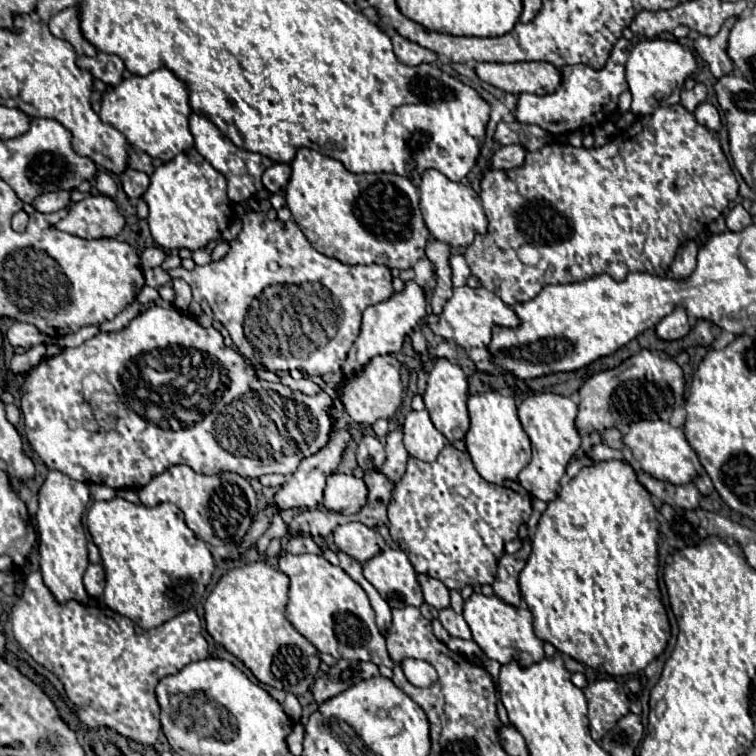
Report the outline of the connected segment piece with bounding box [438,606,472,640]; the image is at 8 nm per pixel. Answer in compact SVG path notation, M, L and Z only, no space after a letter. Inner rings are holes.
M450 606L440 610L438 614L438 620L442 622L442 626L448 630L450 636L458 636L458 638L464 638L464 640L470 640L472 634L468 630L468 624L464 622L464 618L460 614L456 614Z

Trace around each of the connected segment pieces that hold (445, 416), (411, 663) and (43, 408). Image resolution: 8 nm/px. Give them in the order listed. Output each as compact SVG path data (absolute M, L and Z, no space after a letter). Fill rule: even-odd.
M438 358L434 368L428 374L428 384L424 392L424 404L426 410L430 412L432 424L448 438L448 440L460 440L468 432L468 410L466 410L466 400L468 400L468 380L462 368L446 358Z
M404 660L404 674L414 686L432 686L438 680L436 668L424 660Z
M150 306L142 310L126 328L118 332L100 332L98 336L90 338L78 348L64 348L58 356L42 360L38 366L30 368L24 374L24 382L18 386L18 392L20 410L24 414L26 424L26 438L32 450L42 458L42 462L50 470L60 470L66 476L80 482L100 482L114 490L120 490L144 486L154 474L160 474L174 464L186 464L194 472L202 474L218 474L220 470L232 470L244 474L246 478L258 478L270 472L292 474L304 456L312 456L328 444L334 418L330 418L328 414L332 398L326 392L308 396L308 402L300 402L298 406L298 402L294 400L294 392L286 386L264 382L256 374L250 374L250 384L254 386L250 390L260 390L246 392L246 362L236 350L224 346L222 334L216 328L202 328L196 320L178 312L176 308ZM174 346L186 350L192 356L190 368L168 370L164 366L164 370L152 370L146 364L146 356L152 350L166 350ZM98 374L106 378L114 386L116 394L122 398L122 402L118 404L118 410L124 404L122 414L116 416L114 422L98 422L96 418L87 421L88 418L92 418L88 396L92 396L94 392L112 392L111 389L104 391L96 388L96 379L100 379ZM168 388L182 388L188 396L182 400L168 400Z

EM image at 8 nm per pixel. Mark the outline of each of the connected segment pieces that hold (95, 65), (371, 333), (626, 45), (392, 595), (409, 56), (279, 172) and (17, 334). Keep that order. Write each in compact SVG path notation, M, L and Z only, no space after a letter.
M98 52L94 58L88 58L88 56L80 56L76 60L78 68L80 70L86 70L90 72L94 78L102 80L104 84L110 84L110 86L116 86L116 82L122 80L122 72L124 72L124 62L114 56L114 54L104 54L104 52Z
M408 280L404 284L404 290L394 292L388 300L368 306L362 314L360 336L356 338L356 342L352 344L352 348L348 352L344 374L354 374L356 370L360 370L360 366L364 366L364 362L368 362L370 358L374 358L378 354L400 352L404 338L414 331L424 316L426 316L426 294L424 294L424 288L418 286L414 280Z
M620 38L614 48L612 54L606 62L606 66L602 70L592 70L590 66L578 64L578 66L564 66L560 68L562 74L562 82L558 86L556 92L552 94L520 94L518 96L518 104L516 104L516 120L524 122L524 124L538 124L542 130L550 132L550 134L564 134L564 132L574 132L578 128L584 126L598 126L602 122L608 120L608 114L612 116L618 110L618 96L628 90L628 82L624 76L624 64L626 64L626 52L630 54L632 44L626 38Z
M386 546L374 558L362 564L362 574L390 608L418 608L424 602L420 584L416 582L416 570L402 550Z
M386 30L386 34L390 36L390 40L394 44L394 54L398 56L400 62L404 62L408 66L418 66L422 62L428 62L428 64L438 62L438 54L436 52L432 52L428 48L422 48L420 44L400 36L396 30Z
M278 162L266 168L262 174L262 182L272 194L280 192L288 184L288 178L290 178L290 164L278 164Z
M14 322L8 330L8 340L10 344L16 348L16 346L22 346L22 348L30 348L30 346L36 346L40 342L46 340L46 336L32 324L22 324L22 322Z

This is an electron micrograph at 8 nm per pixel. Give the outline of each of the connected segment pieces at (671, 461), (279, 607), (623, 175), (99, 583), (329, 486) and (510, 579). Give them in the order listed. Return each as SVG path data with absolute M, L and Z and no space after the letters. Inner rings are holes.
M640 420L630 426L630 432L624 436L624 442L638 460L638 466L656 480L668 484L688 484L702 472L702 464L692 446L688 444L682 428L674 428L668 422Z
M250 562L222 574L204 602L204 620L214 642L242 660L262 684L302 696L314 684L320 656L286 620L286 604L288 576L266 562Z
M674 104L674 106L668 106L668 108L656 108L652 114L636 118L636 122L628 130L624 130L622 134L618 134L616 138L612 138L608 144L604 144L600 148L584 148L584 146L574 148L570 144L552 142L552 144L546 144L540 150L526 152L524 164L518 166L518 168L512 168L512 170L488 170L484 174L484 178L482 178L482 184L480 184L480 198L482 198L484 212L488 216L488 230L486 230L486 234L476 234L474 236L472 244L464 252L464 258L466 258L468 266L470 266L470 272L480 280L480 284L486 290L494 292L508 306L514 306L518 302L532 300L548 284L582 282L582 280L588 280L588 278L604 274L604 272L610 274L618 282L622 282L628 272L648 272L648 274L654 274L654 276L666 276L668 270L670 270L670 264L672 264L672 260L676 256L676 250L684 242L696 240L696 236L702 230L706 230L708 224L714 222L724 212L724 208L728 208L738 198L738 182L736 182L736 176L734 176L734 172L732 172L732 168L730 168L722 148L720 148L720 142L718 142L716 134L710 132L708 128L700 126L696 122L694 114L688 112L684 106ZM524 244L532 244L532 246L538 248L542 258L540 258L540 262L536 266L526 266L526 264L520 262L516 252Z
M90 564L84 574L84 588L92 598L102 598L104 592L104 568L100 564Z
M330 474L324 488L324 506L340 514L356 514L368 500L368 488L362 478L352 474Z
M522 524L518 530L518 537L524 546L516 554L500 558L496 580L492 584L494 594L512 606L520 606L520 602L522 602L520 588L518 588L518 576L520 576L520 572L522 572L522 568L524 568L531 554L532 547L529 534L528 526Z

